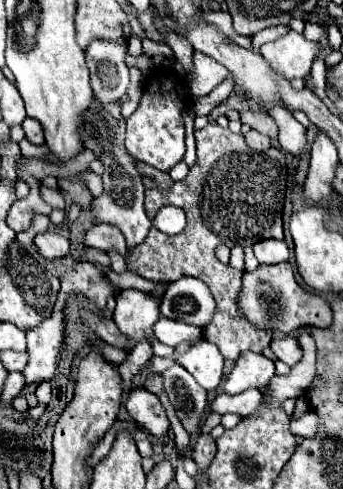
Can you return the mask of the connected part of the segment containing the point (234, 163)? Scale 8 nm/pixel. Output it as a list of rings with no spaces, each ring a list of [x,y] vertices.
[[[216,123],[196,131],[196,149],[198,161],[190,167],[182,181],[174,181],[168,189],[160,189],[160,185],[154,181],[154,187],[146,189],[146,215],[150,219],[156,217],[160,207],[176,205],[184,209],[188,225],[178,235],[166,235],[152,227],[144,243],[128,249],[126,265],[128,271],[134,271],[150,281],[170,283],[180,277],[196,277],[204,281],[216,301],[214,317],[204,327],[206,339],[218,345],[226,359],[238,359],[242,351],[260,353],[264,347],[268,347],[272,329],[260,329],[240,315],[238,295],[244,271],[222,265],[216,259],[214,249],[220,243],[228,247],[246,247],[260,239],[284,239],[282,207],[288,179],[286,157],[280,149],[276,149],[276,161],[268,153],[252,151],[242,135],[234,135]]]

